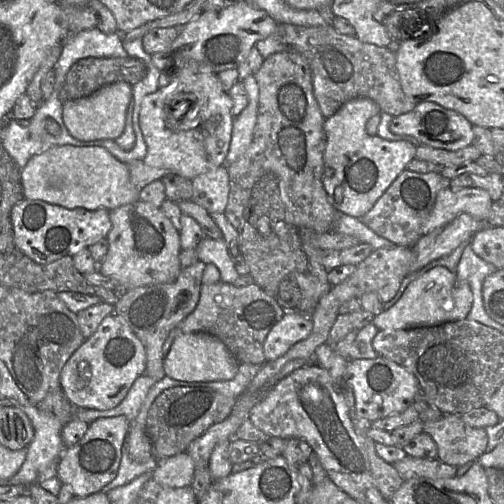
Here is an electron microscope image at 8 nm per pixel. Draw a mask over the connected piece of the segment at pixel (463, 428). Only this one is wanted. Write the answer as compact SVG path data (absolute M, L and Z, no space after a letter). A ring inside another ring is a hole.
M444 414L439 420L424 422L423 431L430 435L438 448L438 459L446 464L461 467L477 461L485 452L488 435L485 428L474 428L461 418L462 414Z

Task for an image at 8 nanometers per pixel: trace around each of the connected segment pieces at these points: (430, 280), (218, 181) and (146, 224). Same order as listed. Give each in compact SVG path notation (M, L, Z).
M437 266L409 284L400 300L389 310L384 310L373 318L373 324L382 330L404 330L420 327L434 327L441 324L467 319L473 304L473 294L466 281L459 280L457 274L443 266Z
M220 166L216 169L202 173L192 179L193 196L192 201L205 208L209 214L224 213L228 203L230 183L228 168Z
M139 199L109 213L112 222L106 237L109 249L98 270L117 283L118 291L174 282L182 269L180 234L160 207Z

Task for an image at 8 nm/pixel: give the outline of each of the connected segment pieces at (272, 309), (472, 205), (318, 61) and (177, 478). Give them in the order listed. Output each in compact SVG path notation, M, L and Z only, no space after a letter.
M222 281L212 284L203 283L196 308L170 331L165 340L164 358L176 337L181 334L202 332L219 338L240 364L264 365L267 361L263 350L264 341L285 312L277 297L269 295L255 283L239 287Z
M446 184L437 194L435 204L423 226L423 235L447 225L461 214L487 221L493 201L489 193L481 188L462 188L453 191Z
M280 23L272 34L255 46L264 59L283 51L295 51L305 57L312 72L314 95L326 119L345 103L359 97L374 100L381 112L393 117L410 112L419 103L409 98L402 89L396 52L388 47L365 43L356 36L341 34L333 24L306 27Z
M187 451L158 460L152 472L153 479L160 485L182 488L192 484L196 465Z

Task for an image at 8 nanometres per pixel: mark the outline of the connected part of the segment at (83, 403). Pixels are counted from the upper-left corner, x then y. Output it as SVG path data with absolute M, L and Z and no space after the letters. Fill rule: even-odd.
M112 313L73 353L62 369L60 387L75 408L110 410L125 398L134 381L145 374L146 351L126 322Z

